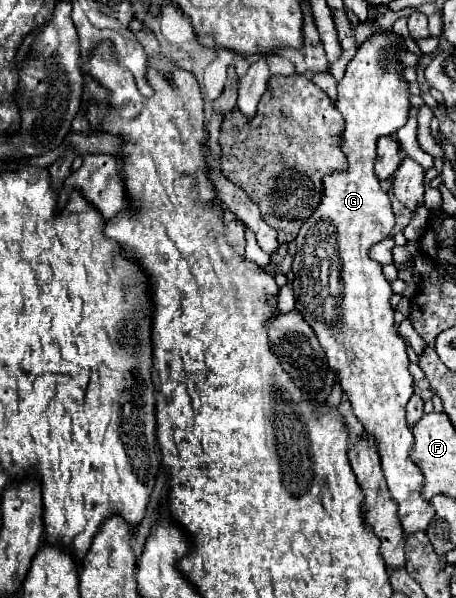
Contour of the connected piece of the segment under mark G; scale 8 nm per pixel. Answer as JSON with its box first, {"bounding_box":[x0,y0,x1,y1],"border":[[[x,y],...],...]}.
{"bounding_box":[293,31,433,533],"border":[[[381,31],[365,39],[357,55],[349,61],[345,77],[337,85],[337,109],[345,119],[343,131],[343,153],[347,155],[349,169],[345,173],[331,173],[323,179],[325,193],[319,209],[309,217],[309,221],[301,227],[297,235],[297,255],[293,259],[293,293],[295,293],[295,309],[309,321],[315,331],[319,345],[323,347],[329,367],[337,375],[337,383],[343,393],[349,397],[349,403],[363,423],[367,437],[377,445],[381,457],[381,469],[385,473],[391,497],[399,505],[399,519],[403,523],[405,533],[425,531],[429,521],[433,519],[433,505],[421,497],[421,485],[425,485],[425,477],[421,477],[421,469],[417,469],[411,459],[413,451],[413,433],[405,423],[405,407],[413,395],[413,379],[409,373],[409,359],[405,351],[405,341],[395,331],[393,307],[389,303],[393,289],[385,279],[381,265],[369,257],[369,247],[383,241],[391,235],[395,227],[395,217],[391,211],[389,195],[381,187],[373,165],[375,165],[375,141],[383,135],[395,133],[399,127],[407,123],[407,115],[411,109],[409,103],[409,83],[403,77],[405,65],[401,55],[405,53],[403,39],[393,31]]]}

